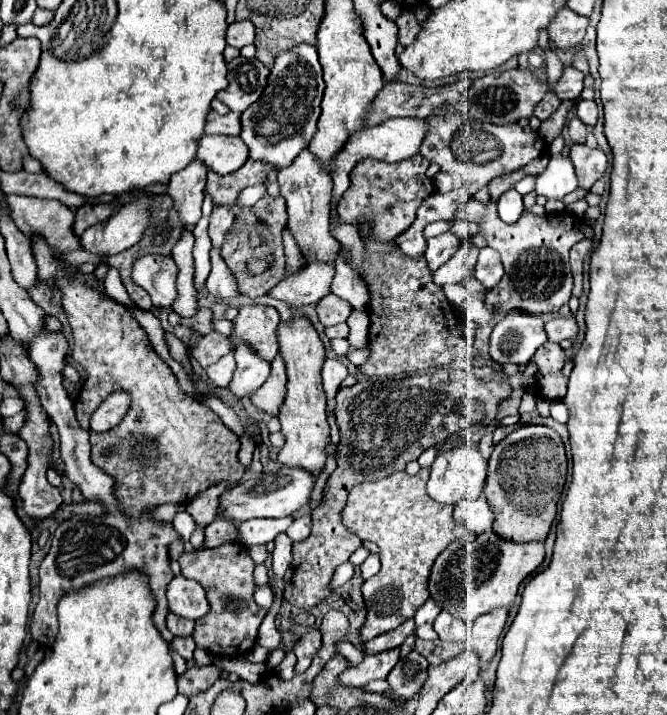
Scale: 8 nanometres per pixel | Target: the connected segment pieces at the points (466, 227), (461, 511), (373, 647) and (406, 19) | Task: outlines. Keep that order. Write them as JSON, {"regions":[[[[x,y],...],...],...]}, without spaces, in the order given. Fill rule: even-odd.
{"regions":[[[[455,221],[451,231],[459,237],[459,239],[465,239],[467,235],[477,235],[479,233],[479,225],[477,223],[467,223],[467,221]]],[[[479,497],[467,505],[465,505],[465,501],[457,503],[455,511],[453,511],[453,519],[455,519],[455,523],[465,525],[473,535],[479,535],[479,533],[491,531],[493,511],[491,511],[487,499]]],[[[409,619],[403,625],[399,625],[397,629],[389,631],[389,633],[383,633],[383,635],[377,635],[377,639],[373,639],[373,641],[367,641],[363,653],[365,655],[369,655],[369,653],[375,655],[375,653],[381,653],[381,651],[399,647],[405,641],[405,637],[413,635],[413,631],[415,631],[415,625],[413,625],[413,619]]],[[[403,11],[401,17],[395,21],[395,25],[399,29],[397,39],[399,39],[401,45],[411,45],[415,41],[417,33],[421,31],[421,25],[417,23],[417,19],[415,19],[415,15],[411,11]]]]}

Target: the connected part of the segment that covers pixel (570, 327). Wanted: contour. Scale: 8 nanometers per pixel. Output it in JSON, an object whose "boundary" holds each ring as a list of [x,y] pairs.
{"boundary":[[[551,317],[545,323],[545,331],[549,341],[553,343],[561,343],[563,339],[575,339],[577,337],[577,323],[575,319],[567,319],[567,317]]]}

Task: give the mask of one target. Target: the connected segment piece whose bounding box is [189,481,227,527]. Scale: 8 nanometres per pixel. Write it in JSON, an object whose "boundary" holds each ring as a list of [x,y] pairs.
{"boundary":[[[221,481],[205,491],[201,491],[201,495],[197,495],[191,503],[189,503],[189,515],[199,523],[199,525],[209,525],[215,517],[217,517],[217,501],[219,495],[227,489],[227,481]]]}

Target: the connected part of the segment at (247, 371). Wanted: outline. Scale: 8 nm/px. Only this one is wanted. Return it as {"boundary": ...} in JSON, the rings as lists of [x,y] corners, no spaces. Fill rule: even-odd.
{"boundary":[[[239,345],[235,349],[235,361],[237,369],[233,373],[233,381],[229,383],[229,391],[239,399],[251,397],[251,393],[255,393],[257,387],[261,387],[269,377],[271,363],[257,357],[249,345]]]}

